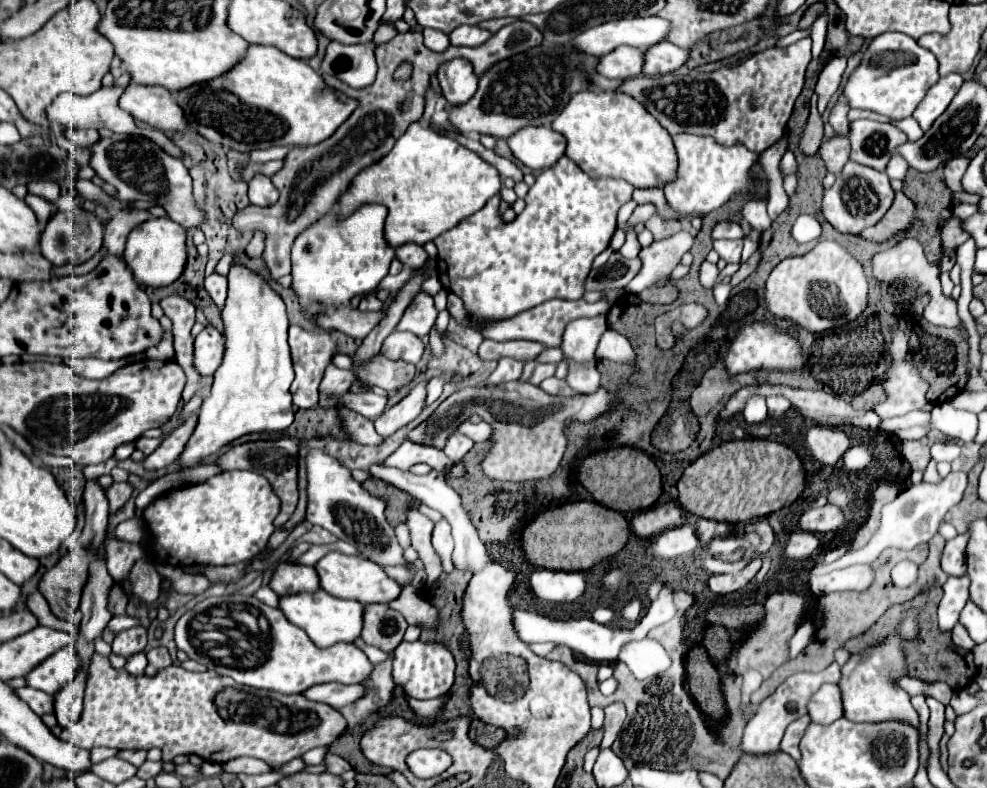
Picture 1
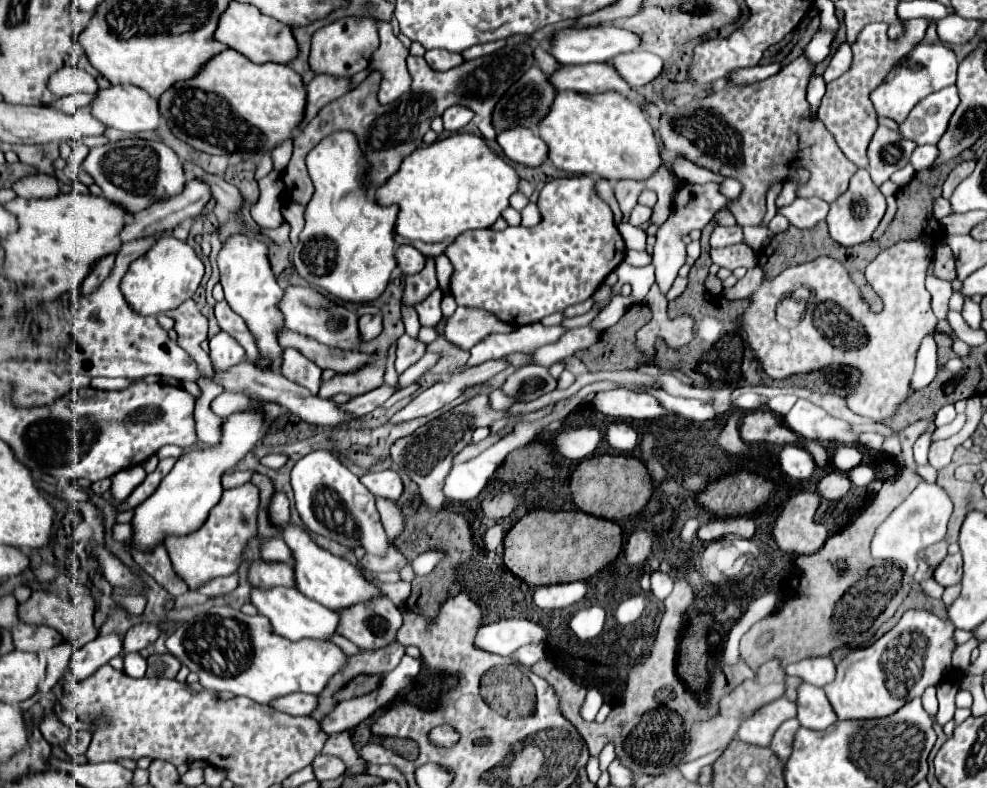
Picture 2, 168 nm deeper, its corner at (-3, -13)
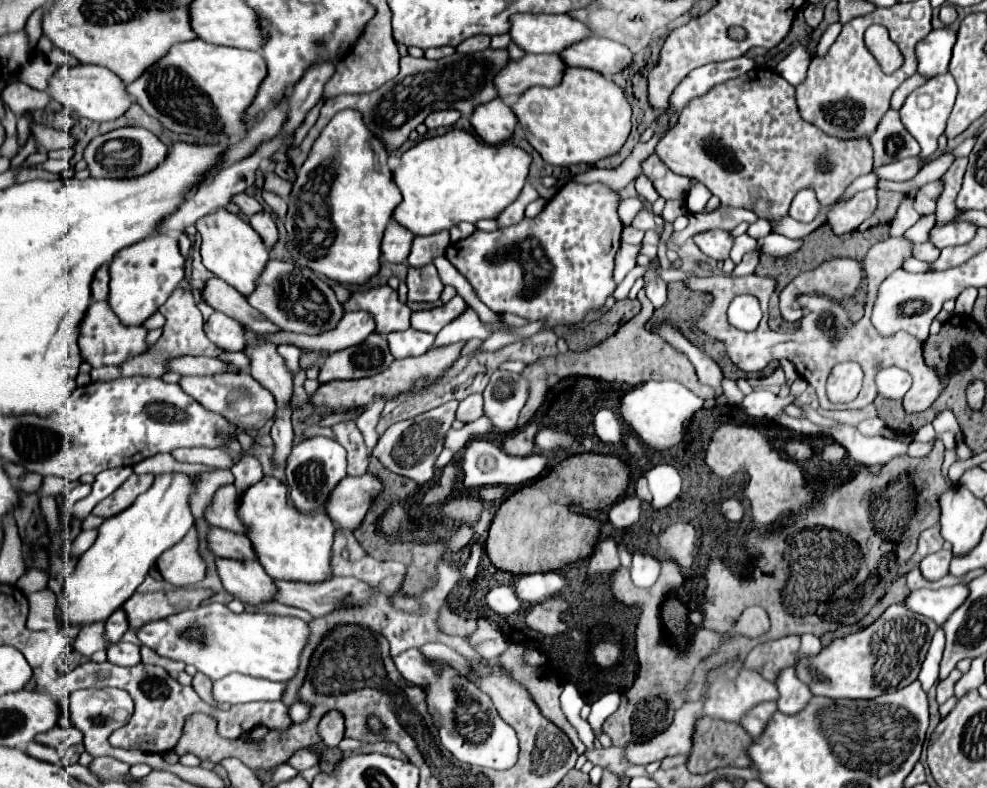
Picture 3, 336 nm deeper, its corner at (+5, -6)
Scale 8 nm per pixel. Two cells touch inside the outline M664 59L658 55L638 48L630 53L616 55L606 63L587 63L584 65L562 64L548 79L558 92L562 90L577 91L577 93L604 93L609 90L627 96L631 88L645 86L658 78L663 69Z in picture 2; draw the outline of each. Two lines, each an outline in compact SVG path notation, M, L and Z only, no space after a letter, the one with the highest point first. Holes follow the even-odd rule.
M638 48L630 53L616 55L606 64L611 65L630 87L636 89L658 78L664 59Z
M598 62L559 65L557 71L548 75L548 79L558 92L570 90L594 94L613 90L627 96L632 88L611 65Z

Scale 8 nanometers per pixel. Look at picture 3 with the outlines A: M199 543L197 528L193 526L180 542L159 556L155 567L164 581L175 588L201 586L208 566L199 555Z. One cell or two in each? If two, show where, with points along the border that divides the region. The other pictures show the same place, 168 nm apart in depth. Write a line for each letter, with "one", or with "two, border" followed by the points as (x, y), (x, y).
A: one

